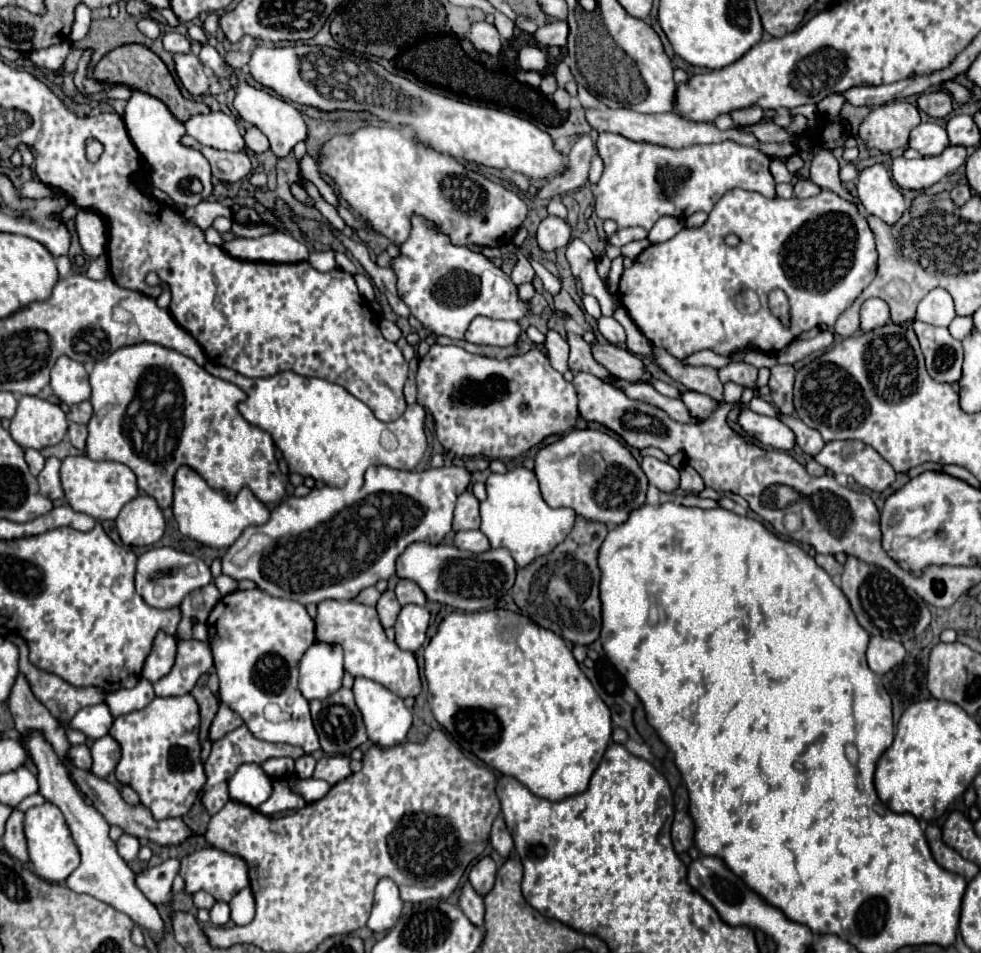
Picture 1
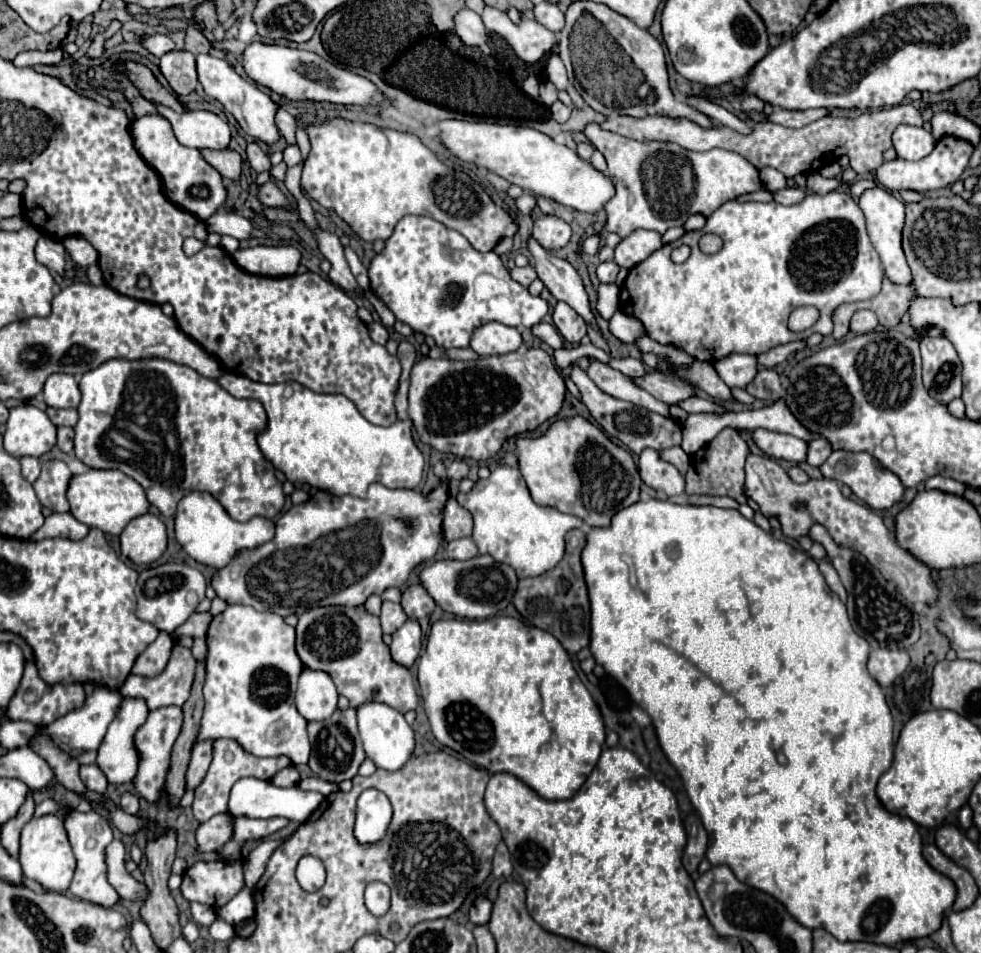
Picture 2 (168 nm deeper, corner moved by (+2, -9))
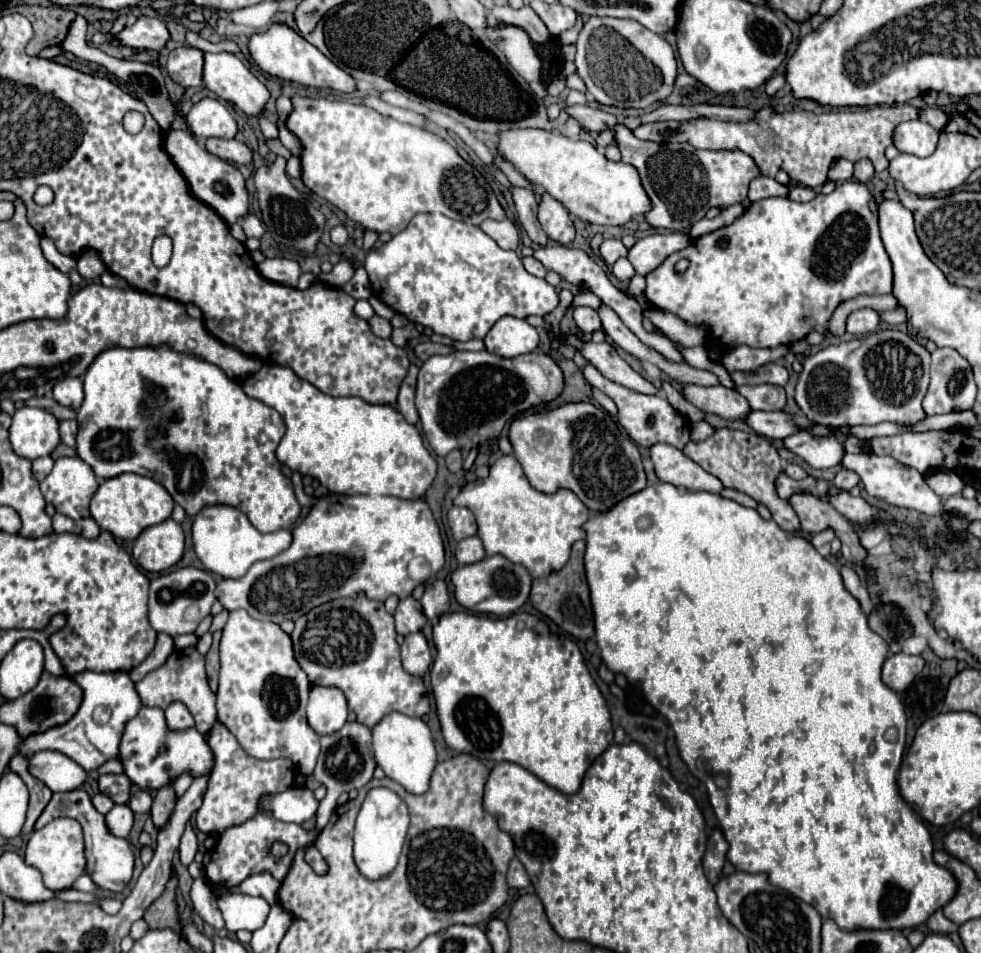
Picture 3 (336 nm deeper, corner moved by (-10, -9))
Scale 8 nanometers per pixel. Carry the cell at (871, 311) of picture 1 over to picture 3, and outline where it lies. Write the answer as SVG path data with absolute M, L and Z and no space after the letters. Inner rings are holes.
M857 309L847 317L847 333L851 335L869 335L877 329L879 315L873 309Z

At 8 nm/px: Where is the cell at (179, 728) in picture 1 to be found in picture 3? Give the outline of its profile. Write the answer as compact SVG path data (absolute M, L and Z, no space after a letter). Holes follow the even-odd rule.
M179 701L171 703L171 705L165 709L165 719L167 719L169 729L189 729L189 727L195 725L189 709L187 709L183 703L179 703Z

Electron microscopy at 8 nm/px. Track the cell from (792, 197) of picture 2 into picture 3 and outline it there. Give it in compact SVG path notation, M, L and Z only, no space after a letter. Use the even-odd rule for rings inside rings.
M755 177L751 183L749 183L749 199L751 201L759 201L759 199L767 199L767 197L787 197L787 187L777 183L775 179L771 177Z

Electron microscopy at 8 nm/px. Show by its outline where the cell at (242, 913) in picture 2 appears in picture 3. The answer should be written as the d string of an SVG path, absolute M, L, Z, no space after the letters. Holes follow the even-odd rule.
M223 893L217 897L217 905L223 913L225 927L231 933L241 929L255 931L265 925L269 915L269 903L263 897L251 897L243 893Z

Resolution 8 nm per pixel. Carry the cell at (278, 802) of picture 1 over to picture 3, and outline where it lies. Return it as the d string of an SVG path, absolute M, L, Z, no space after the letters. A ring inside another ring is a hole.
M259 811L255 817L251 817L251 821L245 821L243 825L237 825L235 829L227 829L227 833L219 835L219 843L211 851L209 863L205 865L205 877L213 887L215 885L235 887L241 881L245 881L247 877L267 871L281 883L291 869L293 855L297 853L297 849L313 847L317 835L319 835L317 829L305 831L301 825L291 825L291 823L283 823L283 821L273 819L273 815L269 811ZM273 841L287 843L289 853L283 857L283 861L271 861L271 857L267 855L267 849Z

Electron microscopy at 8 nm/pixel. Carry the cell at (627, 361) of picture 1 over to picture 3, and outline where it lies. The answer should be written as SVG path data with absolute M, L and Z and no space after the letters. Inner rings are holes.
M687 385L683 395L689 403L699 407L705 413L715 413L727 421L745 421L751 413L749 403L733 389L723 385L717 387L701 387L701 385Z

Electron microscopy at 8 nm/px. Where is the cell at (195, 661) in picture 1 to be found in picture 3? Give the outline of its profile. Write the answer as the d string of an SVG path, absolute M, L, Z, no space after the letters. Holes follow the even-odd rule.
M187 647L181 651L175 651L169 655L167 663L161 665L159 669L147 673L141 681L135 683L135 689L141 697L143 705L149 707L161 707L167 709L167 705L171 701L181 701L187 705L187 709L191 711L193 719L195 719L195 727L199 733L207 733L207 729L211 729L211 725L217 719L217 711L215 711L215 693L209 689L207 683L207 673L205 673L205 659L203 655L195 649L195 647Z

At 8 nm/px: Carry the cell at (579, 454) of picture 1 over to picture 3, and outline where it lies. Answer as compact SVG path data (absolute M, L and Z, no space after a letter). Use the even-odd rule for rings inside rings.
M579 401L521 413L509 423L509 441L527 481L535 489L543 493L555 493L561 487L571 489L591 511L611 509L615 501L647 485L637 445L603 407L593 403Z

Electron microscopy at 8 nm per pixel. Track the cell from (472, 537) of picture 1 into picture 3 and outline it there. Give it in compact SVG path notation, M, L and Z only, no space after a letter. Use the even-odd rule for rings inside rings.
M467 537L467 539L459 541L455 557L461 565L471 565L471 563L481 561L485 557L485 549L483 549L481 539L479 537Z

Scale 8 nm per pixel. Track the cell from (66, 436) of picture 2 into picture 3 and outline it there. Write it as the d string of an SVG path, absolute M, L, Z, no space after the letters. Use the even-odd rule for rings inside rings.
M67 419L67 421L59 421L59 435L61 441L69 447L75 445L75 435L77 435L77 421L75 419Z

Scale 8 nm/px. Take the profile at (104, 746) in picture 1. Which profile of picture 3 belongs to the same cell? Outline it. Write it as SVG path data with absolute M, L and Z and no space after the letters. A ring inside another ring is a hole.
M141 707L141 711L125 725L119 759L125 767L125 775L141 789L163 789L165 785L175 783L181 773L191 773L191 777L209 775L215 765L215 757L205 735L195 727L183 731L169 729L163 709L159 707Z

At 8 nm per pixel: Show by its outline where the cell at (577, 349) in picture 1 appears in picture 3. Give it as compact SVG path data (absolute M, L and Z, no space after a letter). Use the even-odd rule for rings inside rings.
M575 307L573 319L581 333L593 333L595 329L601 329L601 319L599 319L597 311L591 307Z

